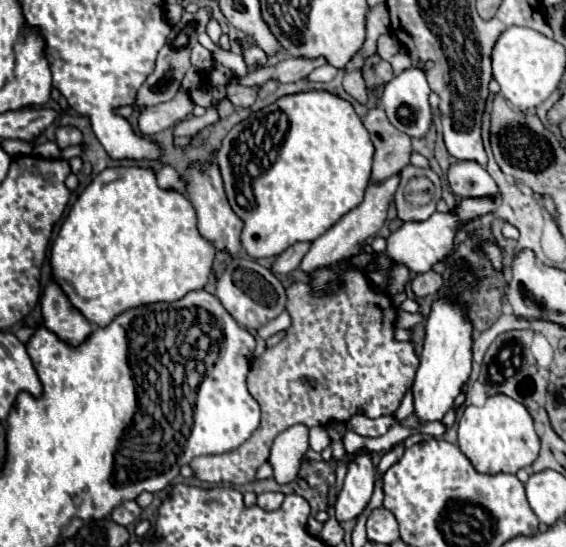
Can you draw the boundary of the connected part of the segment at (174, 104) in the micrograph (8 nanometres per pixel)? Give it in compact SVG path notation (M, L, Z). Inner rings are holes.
M182 84L176 98L172 98L170 102L156 104L152 108L144 108L138 116L140 134L142 136L154 136L156 132L162 132L162 130L170 128L172 124L184 120L194 108L194 102L190 100L188 90L190 90L190 86Z

